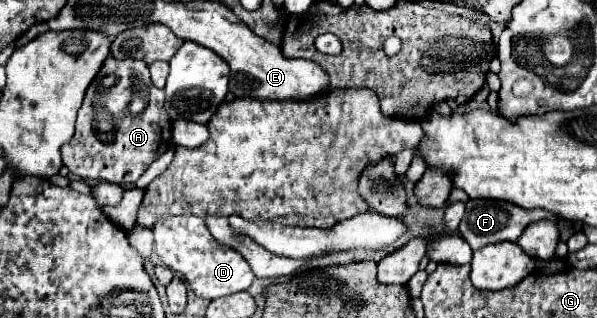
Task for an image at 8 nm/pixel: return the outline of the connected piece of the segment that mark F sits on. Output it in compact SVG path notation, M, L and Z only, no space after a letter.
M469 199L465 217L459 223L459 233L473 249L481 249L497 241L517 241L529 223L535 223L541 219L557 221L557 217L545 209L523 209L519 205L497 201L497 199Z

